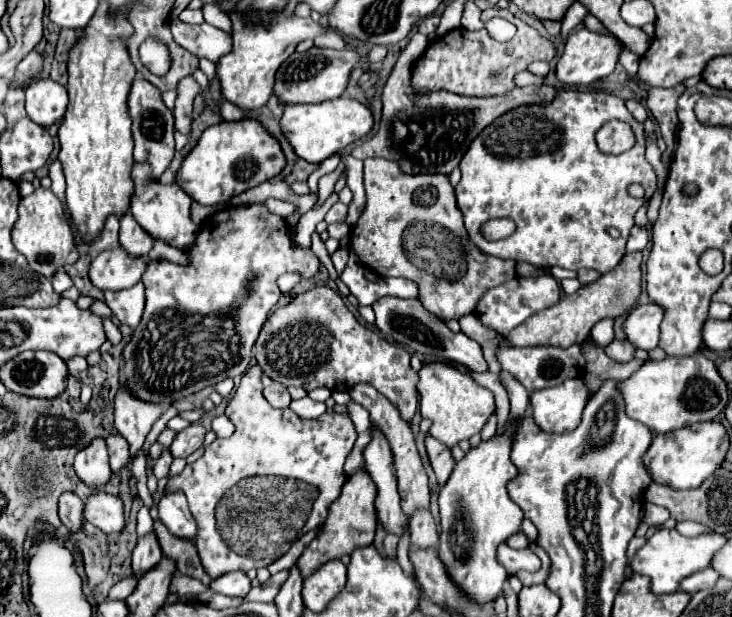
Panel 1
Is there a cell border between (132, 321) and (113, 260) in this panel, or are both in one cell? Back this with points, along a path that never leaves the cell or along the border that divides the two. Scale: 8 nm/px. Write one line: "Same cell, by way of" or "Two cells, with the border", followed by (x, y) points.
Two cells, with the border (104, 292), (121, 291), (122, 289), (129, 289), (132, 288), (136, 283), (139, 283), (141, 280)

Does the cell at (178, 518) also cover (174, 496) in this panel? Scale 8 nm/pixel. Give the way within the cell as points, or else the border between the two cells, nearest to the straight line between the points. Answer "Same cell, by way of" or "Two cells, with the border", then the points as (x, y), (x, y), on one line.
Same cell, by way of (169, 502)

